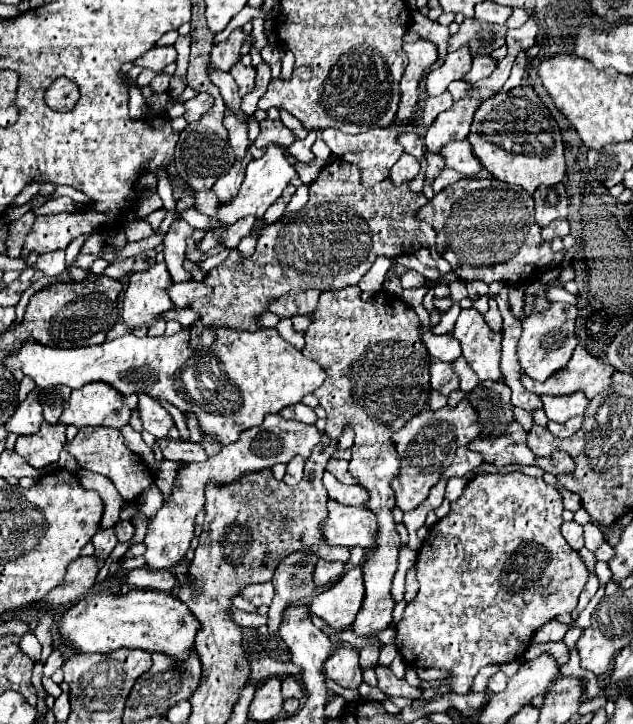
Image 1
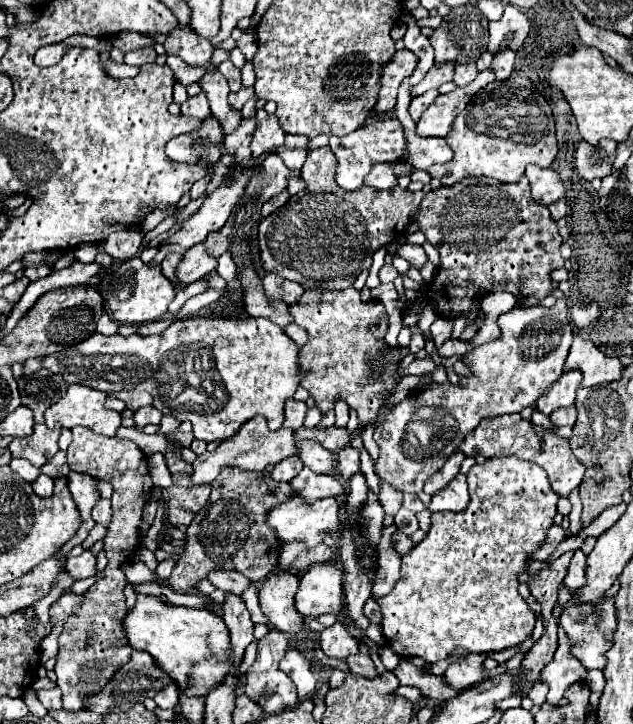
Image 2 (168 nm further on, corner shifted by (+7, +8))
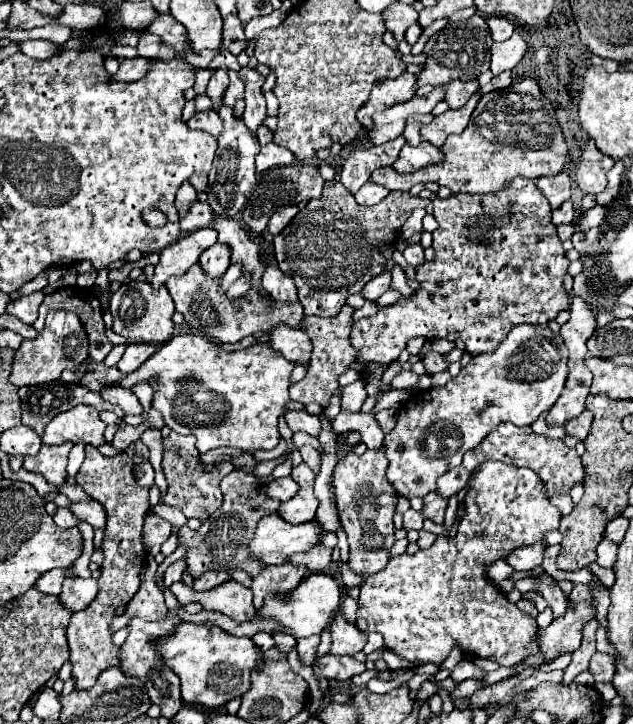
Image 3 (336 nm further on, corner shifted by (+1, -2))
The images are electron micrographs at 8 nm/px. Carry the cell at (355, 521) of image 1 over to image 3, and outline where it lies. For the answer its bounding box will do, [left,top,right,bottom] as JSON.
[248,513,322,565]

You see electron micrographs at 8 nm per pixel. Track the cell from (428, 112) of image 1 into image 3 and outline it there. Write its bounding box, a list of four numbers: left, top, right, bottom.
[402,115,432,147]

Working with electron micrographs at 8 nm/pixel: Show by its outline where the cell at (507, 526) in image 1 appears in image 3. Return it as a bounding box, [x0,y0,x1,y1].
[356,461,560,667]

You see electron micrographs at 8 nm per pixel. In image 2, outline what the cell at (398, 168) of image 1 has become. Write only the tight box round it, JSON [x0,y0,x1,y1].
[364,163,398,189]

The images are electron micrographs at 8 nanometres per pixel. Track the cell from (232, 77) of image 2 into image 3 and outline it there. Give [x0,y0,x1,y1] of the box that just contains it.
[224,71,244,107]

